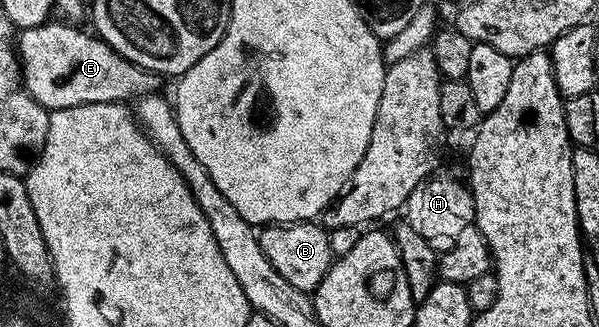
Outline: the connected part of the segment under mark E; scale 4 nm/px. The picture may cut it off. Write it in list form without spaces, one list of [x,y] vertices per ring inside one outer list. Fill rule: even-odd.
[[[47,21],[38,27],[27,27],[16,39],[26,92],[47,111],[59,111],[89,103],[137,101],[142,96],[153,95],[159,90],[160,77],[156,72],[128,61],[89,30],[81,31],[74,27],[78,25],[66,21],[54,22]]]

